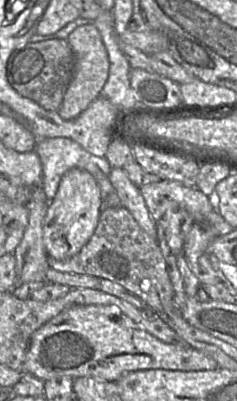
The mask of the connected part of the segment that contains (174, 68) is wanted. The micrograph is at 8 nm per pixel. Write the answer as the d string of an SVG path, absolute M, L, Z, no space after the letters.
M119 40L119 47L126 56L131 69L138 68L147 72L157 73L180 85L189 83L196 78L178 64L167 51L147 54L121 40Z

